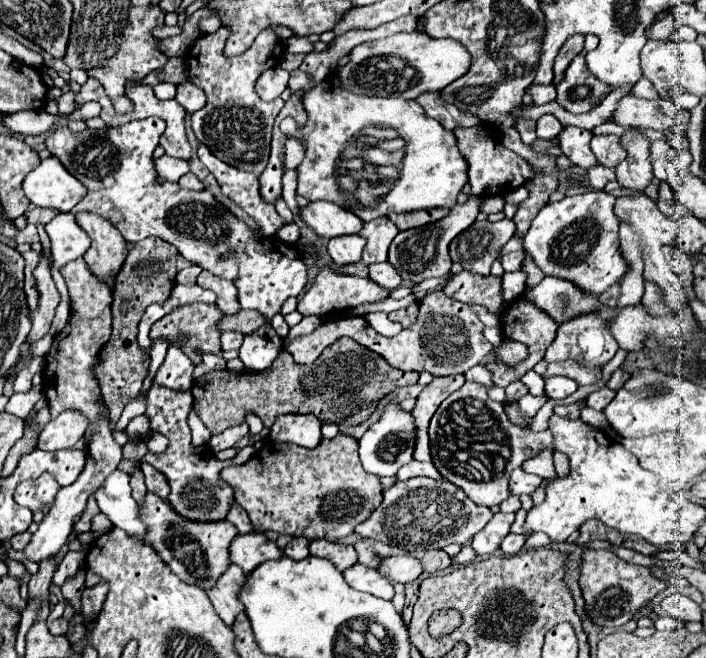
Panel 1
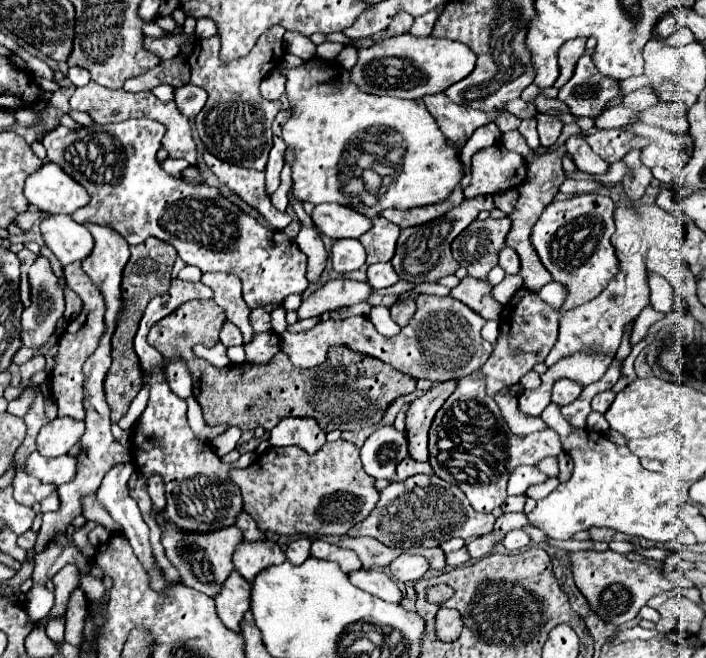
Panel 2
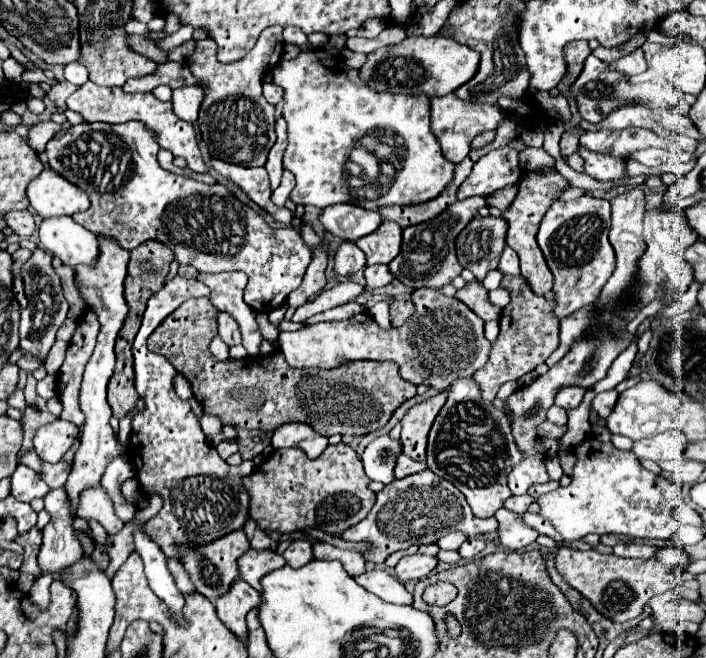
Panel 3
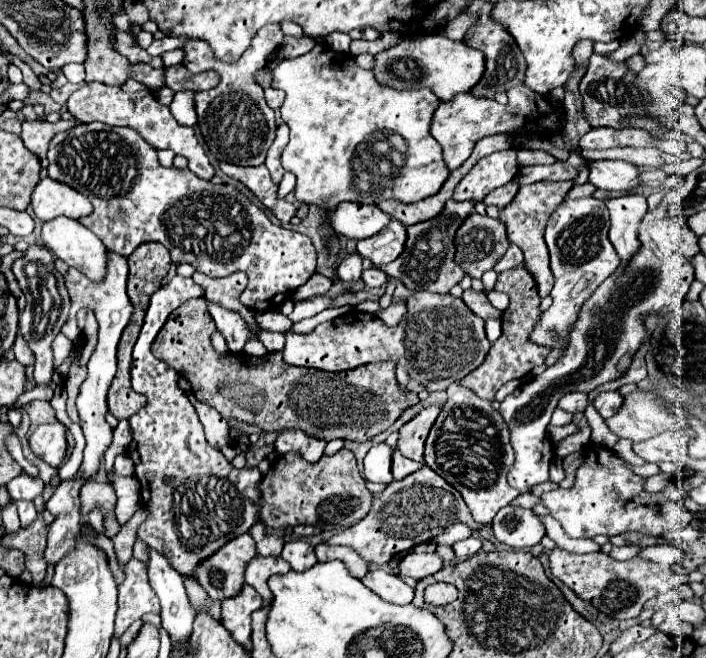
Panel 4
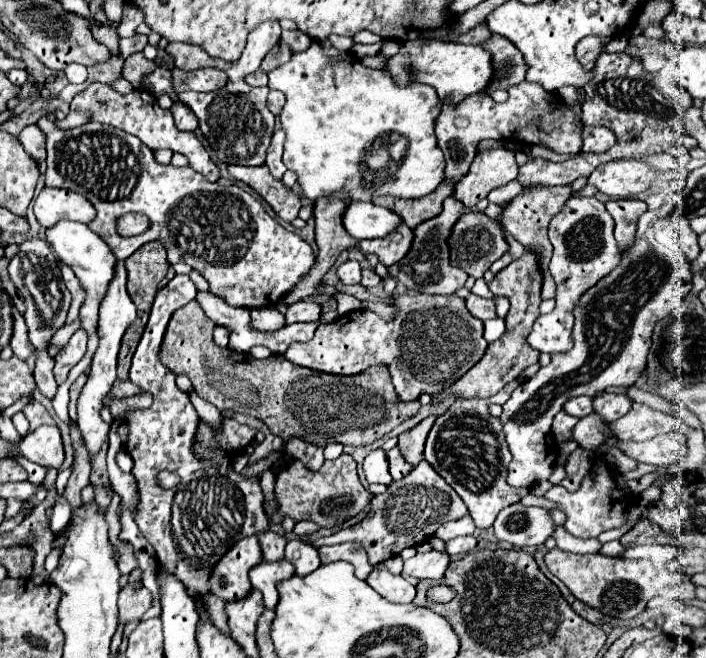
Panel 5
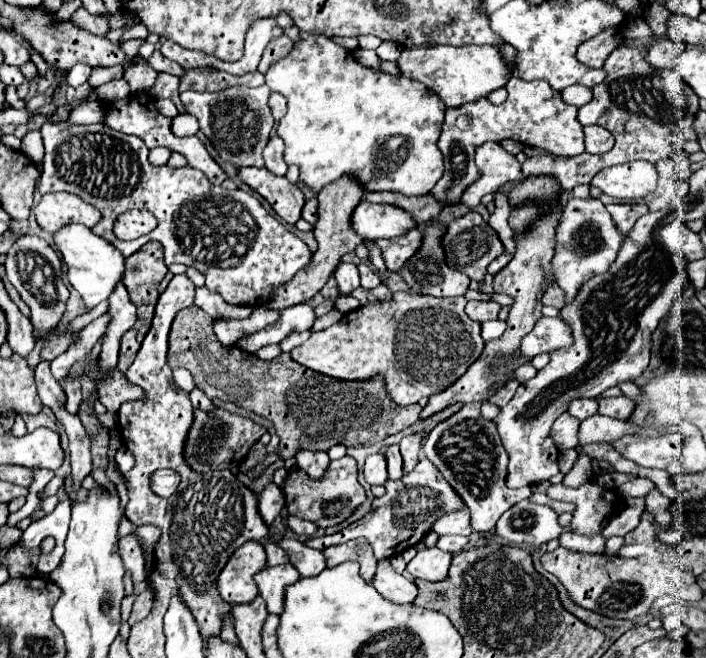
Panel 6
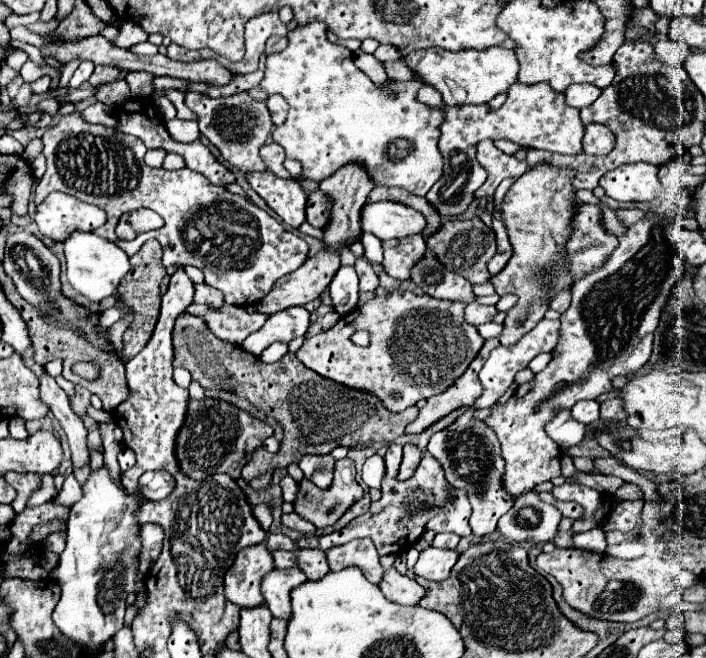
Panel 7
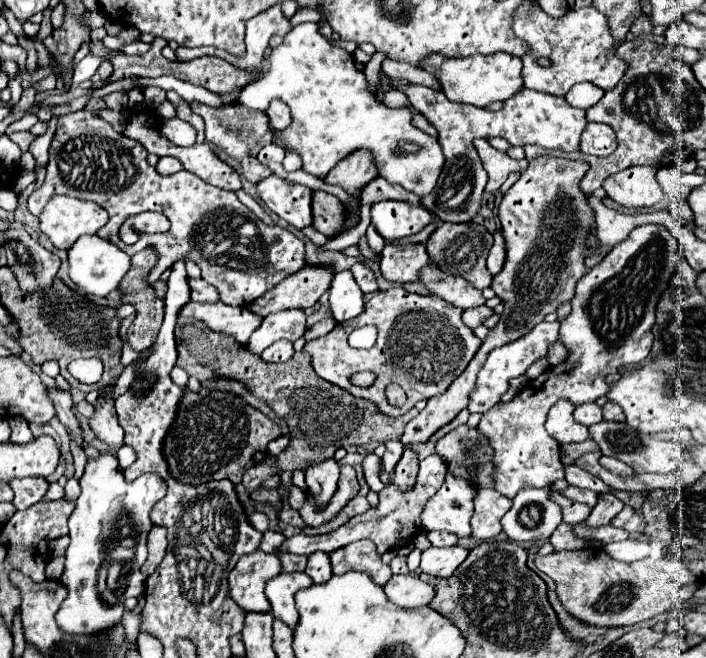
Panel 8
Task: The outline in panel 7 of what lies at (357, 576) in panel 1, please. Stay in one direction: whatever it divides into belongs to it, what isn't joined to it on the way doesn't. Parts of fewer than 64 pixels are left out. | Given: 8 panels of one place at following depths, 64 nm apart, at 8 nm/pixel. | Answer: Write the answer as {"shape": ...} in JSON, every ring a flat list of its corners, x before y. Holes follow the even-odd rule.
{"shape":[[390,554,380,558,384,575,378,588,390,602,396,602,402,606,416,606,420,602,420,598,424,596,424,588,416,580,410,580,408,576,402,576,400,572,396,572,396,568,392,566,394,555]]}

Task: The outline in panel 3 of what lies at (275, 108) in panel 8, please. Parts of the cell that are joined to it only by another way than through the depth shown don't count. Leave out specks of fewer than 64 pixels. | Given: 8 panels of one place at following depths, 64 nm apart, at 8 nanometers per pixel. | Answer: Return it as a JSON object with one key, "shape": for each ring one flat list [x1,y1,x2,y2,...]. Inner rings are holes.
{"shape":[[264,82,264,98,276,106,282,100,282,88,274,82]]}

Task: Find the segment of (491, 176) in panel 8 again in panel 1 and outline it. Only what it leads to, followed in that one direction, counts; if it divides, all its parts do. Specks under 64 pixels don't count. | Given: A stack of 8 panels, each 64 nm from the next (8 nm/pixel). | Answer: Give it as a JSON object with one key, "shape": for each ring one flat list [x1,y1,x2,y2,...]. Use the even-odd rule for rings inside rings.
{"shape":[[482,124,472,126,472,128,454,128,454,134,458,138,460,154,464,154,464,158,470,164,470,186,472,186,474,194,478,194,478,196,494,196,494,194,506,196,512,190,516,190,518,186,536,178,536,170,522,156,504,148,498,136,496,138,484,136]]}

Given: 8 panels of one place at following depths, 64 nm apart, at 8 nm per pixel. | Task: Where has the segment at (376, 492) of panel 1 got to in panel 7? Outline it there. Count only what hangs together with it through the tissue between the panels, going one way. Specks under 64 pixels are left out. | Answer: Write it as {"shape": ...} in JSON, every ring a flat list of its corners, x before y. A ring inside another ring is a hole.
{"shape":[[342,458,342,460,336,460,334,464,334,478,332,478,332,484,324,490,324,488,318,488,316,484,312,484,308,478,300,480,298,482,298,494,296,494,296,500,294,500,294,512,298,516,302,516,304,520,312,522,316,528,326,528,334,522,338,522,346,510,358,502,360,498,364,496,364,490,362,486,356,482,356,466,350,458]]}

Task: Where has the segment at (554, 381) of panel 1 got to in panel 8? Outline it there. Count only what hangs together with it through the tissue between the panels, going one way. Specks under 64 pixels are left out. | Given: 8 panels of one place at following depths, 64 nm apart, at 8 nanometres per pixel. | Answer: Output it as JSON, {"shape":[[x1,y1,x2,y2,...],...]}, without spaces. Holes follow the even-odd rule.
{"shape":[[586,402,586,404,578,404,574,410,574,420,584,424,584,426,592,426,596,422,602,420,602,410,596,402]]}

